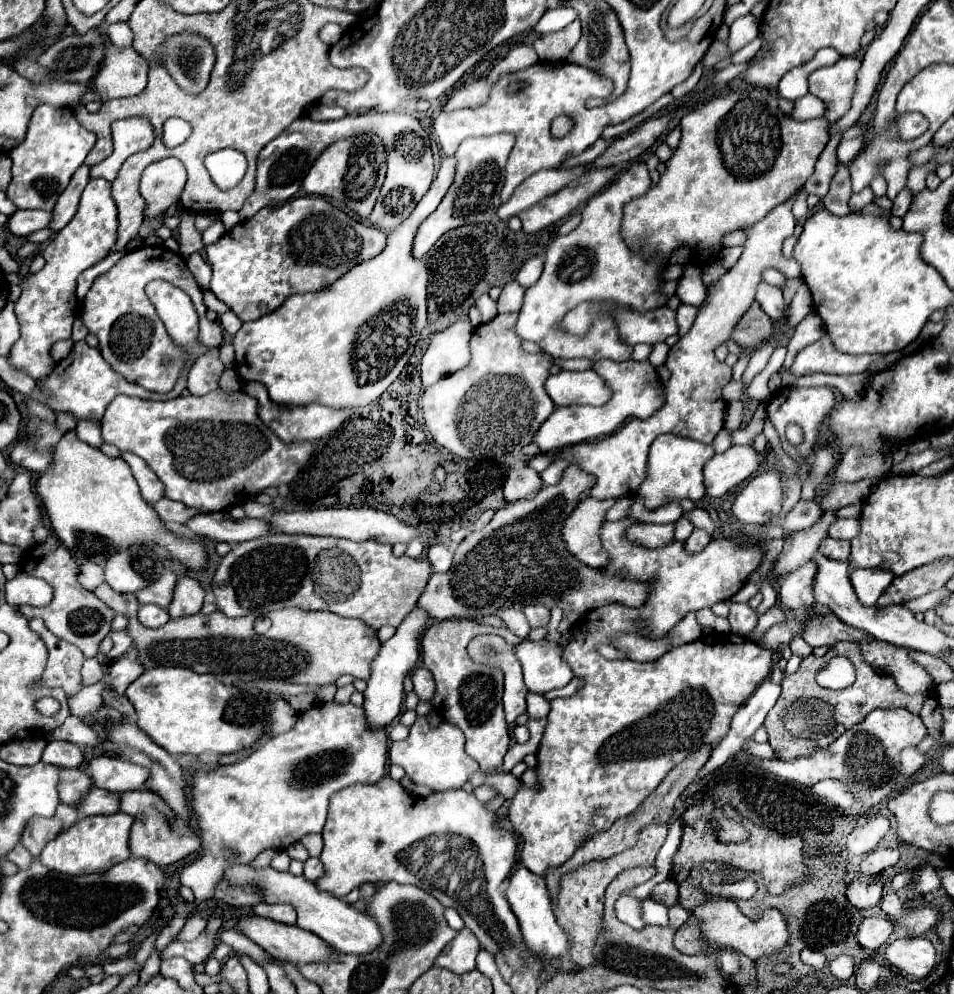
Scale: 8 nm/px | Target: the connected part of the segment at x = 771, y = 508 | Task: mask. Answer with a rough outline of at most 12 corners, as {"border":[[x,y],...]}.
{"border":[[780,472],[756,474],[732,514],[744,526],[770,524],[782,512]]}

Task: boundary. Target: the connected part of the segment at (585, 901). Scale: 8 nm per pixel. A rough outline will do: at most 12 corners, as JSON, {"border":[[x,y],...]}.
{"border":[[628,852],[566,872],[556,918],[570,958],[594,964],[604,892],[628,870]]}

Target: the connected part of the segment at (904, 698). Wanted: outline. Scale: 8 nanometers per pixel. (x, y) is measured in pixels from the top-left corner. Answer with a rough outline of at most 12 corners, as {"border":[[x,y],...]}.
{"border":[[840,642],[856,668],[848,686],[848,726],[874,708],[904,706],[914,714],[934,692],[906,694],[890,674],[860,658],[860,648]]}

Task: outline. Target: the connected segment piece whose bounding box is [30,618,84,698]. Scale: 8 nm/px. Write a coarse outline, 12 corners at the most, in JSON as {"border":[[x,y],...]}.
{"border":[[40,618],[30,628],[50,654],[44,686],[60,686],[72,698],[84,688],[84,654],[56,638]]}

